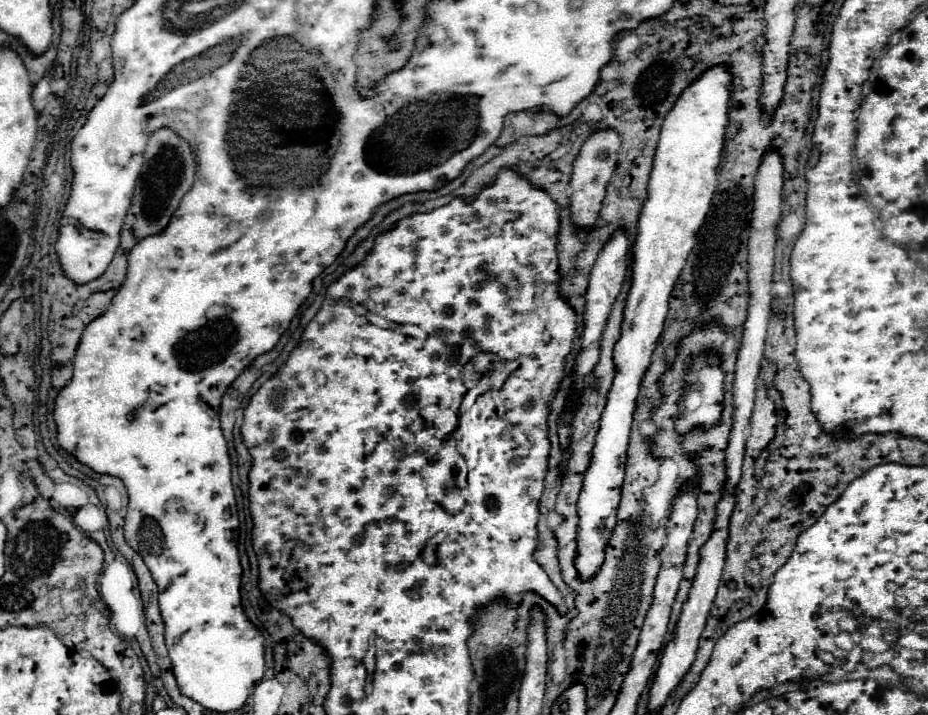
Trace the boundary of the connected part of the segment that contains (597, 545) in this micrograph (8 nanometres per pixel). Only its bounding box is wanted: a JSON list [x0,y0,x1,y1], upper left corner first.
[578,65,732,579]

